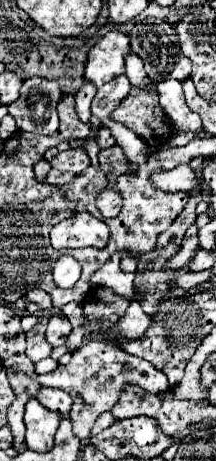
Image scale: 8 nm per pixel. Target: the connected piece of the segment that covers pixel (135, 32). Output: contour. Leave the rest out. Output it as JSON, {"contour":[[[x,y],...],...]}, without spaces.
{"contour":[[[161,19],[153,21],[153,23],[135,23],[131,33],[129,33],[129,39],[131,39],[131,51],[143,59],[149,79],[159,83],[159,81],[165,81],[169,77],[179,79],[179,81],[189,77],[191,61],[181,53],[177,35],[169,23],[165,23]]]}

